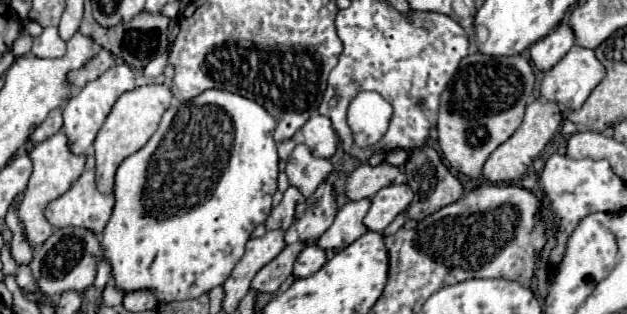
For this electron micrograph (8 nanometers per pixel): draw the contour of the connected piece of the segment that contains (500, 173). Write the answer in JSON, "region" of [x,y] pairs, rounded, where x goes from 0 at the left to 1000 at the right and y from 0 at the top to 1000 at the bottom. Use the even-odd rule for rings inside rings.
{"region":[[[853,318],[841,338],[837,350],[837,376],[834,376],[834,395],[821,414],[821,427],[802,452],[783,497],[780,510],[774,516],[774,535],[770,535],[770,561],[780,573],[780,580],[815,580],[815,573],[825,573],[831,567],[834,554],[841,554],[847,516],[853,510],[853,497],[872,465],[872,452],[882,439],[882,427],[888,420],[895,395],[895,344],[892,331],[879,325],[879,318]]]}

